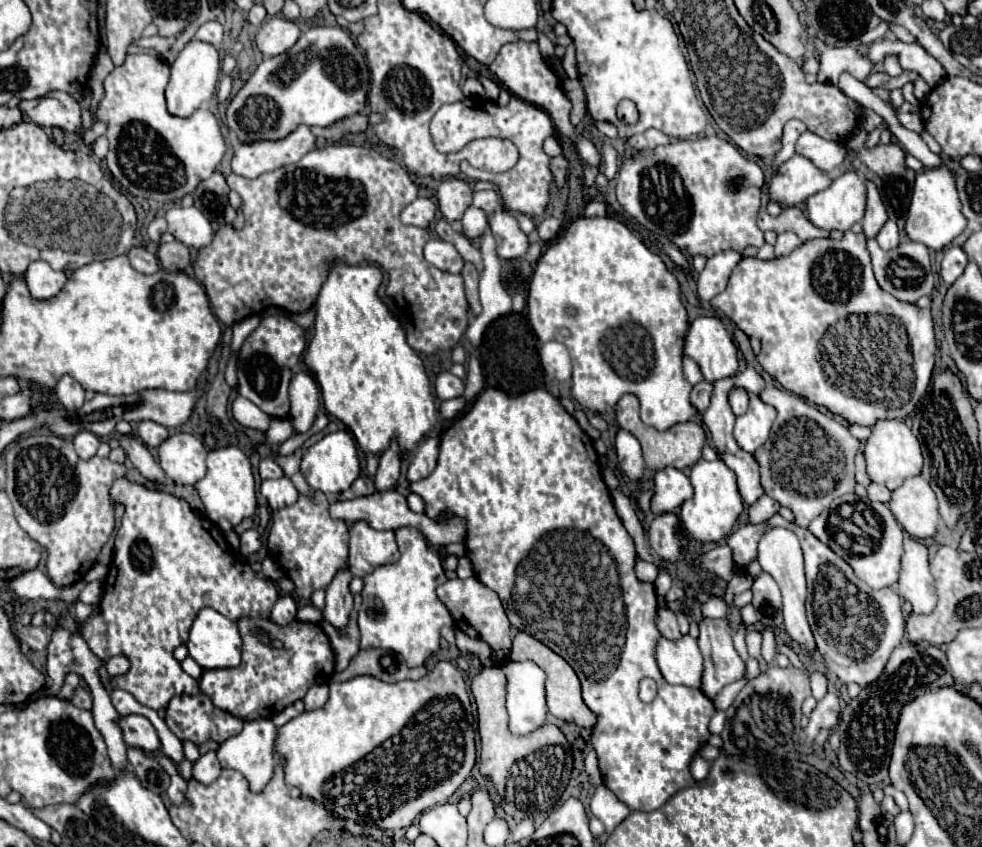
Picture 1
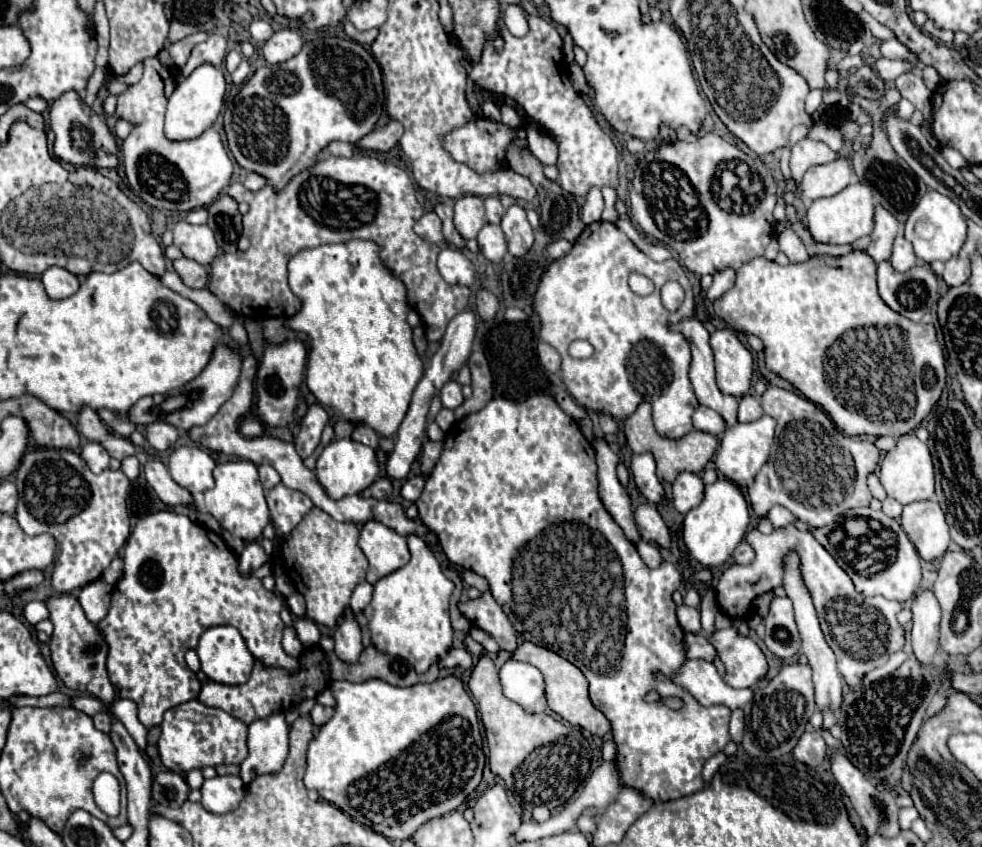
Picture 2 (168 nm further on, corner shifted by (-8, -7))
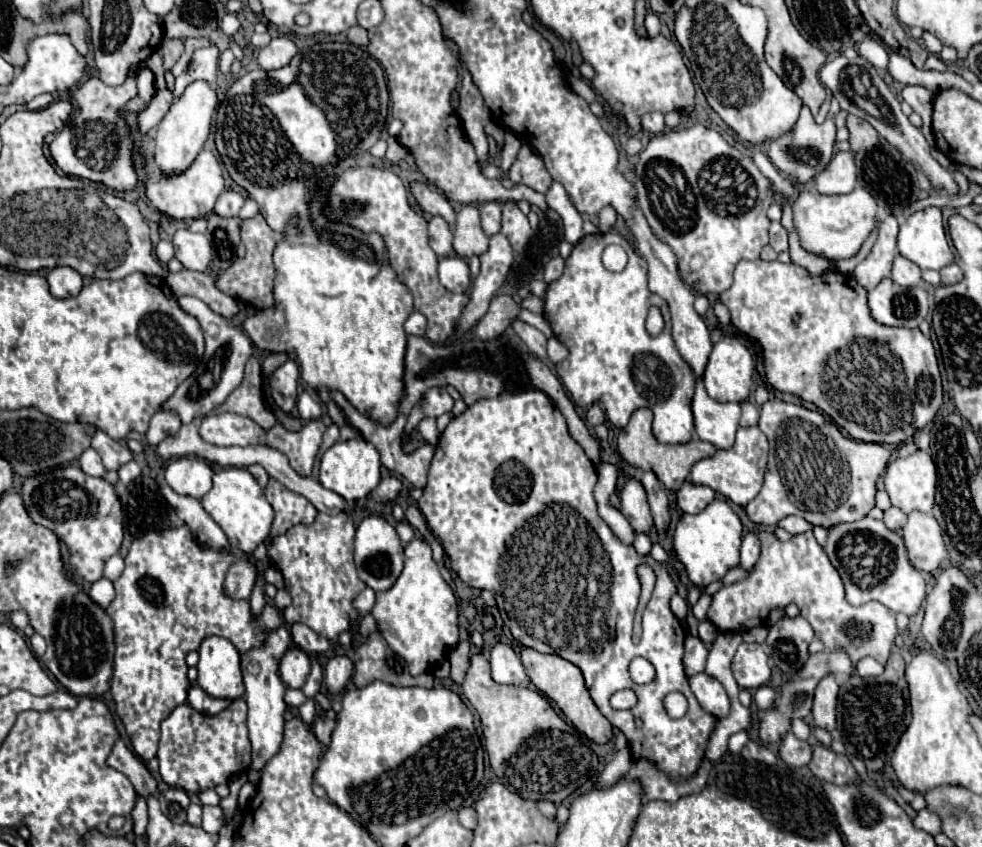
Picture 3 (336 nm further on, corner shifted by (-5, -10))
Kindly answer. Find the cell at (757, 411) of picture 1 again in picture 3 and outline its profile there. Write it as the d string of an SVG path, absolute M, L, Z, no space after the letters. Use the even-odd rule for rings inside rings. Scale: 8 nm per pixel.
M759 426L751 428L739 428L737 430L737 440L729 450L717 450L715 456L699 460L693 470L691 470L691 482L693 484L707 484L721 496L729 498L733 504L745 506L751 502L763 484L763 474L767 466L767 452L769 452L769 442L765 434L761 434Z

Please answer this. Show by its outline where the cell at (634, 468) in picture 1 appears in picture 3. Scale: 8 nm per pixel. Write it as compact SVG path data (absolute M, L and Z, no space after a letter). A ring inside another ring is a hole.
M651 470L641 472L639 482L643 484L643 488L647 492L657 532L665 532L667 526L669 526L669 502L667 502L667 496L665 496L665 490L663 490L661 482L657 480L657 476Z

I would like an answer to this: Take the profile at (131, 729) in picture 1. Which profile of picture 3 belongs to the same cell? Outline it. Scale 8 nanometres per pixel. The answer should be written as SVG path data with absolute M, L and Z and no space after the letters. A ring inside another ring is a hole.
M243 698L219 712L217 716L205 716L193 710L189 704L181 704L175 710L185 710L185 716L169 714L161 722L159 740L159 774L169 786L183 788L187 792L199 792L199 788L215 788L217 784L229 782L233 776L249 770L251 746L247 738L247 704Z

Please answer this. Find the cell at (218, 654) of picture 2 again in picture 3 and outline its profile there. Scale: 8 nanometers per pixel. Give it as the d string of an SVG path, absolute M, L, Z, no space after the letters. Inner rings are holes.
M209 636L199 648L199 686L213 698L241 698L245 694L241 656L237 648L221 636Z

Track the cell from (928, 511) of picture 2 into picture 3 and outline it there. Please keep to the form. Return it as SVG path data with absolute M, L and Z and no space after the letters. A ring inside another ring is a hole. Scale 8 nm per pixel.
M911 512L907 524L901 530L909 560L917 570L935 572L947 558L947 548L943 544L943 530L933 514Z

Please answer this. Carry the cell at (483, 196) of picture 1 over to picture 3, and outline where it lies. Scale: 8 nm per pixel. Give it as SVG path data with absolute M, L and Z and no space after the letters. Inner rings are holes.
M485 202L479 206L481 210L481 226L487 236L493 236L501 228L501 212L503 204L501 202Z

